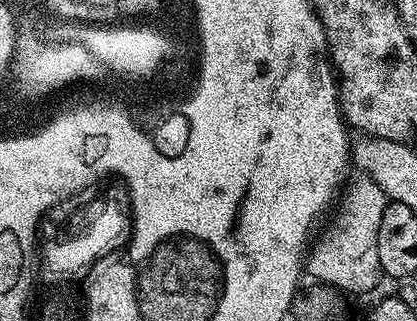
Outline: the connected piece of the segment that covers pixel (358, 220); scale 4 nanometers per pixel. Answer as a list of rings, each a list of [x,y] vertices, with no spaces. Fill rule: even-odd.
[[[360,178],[353,185],[348,185],[340,201],[341,213],[333,220],[329,233],[321,241],[308,249],[304,271],[314,276],[314,281],[325,286],[332,286],[342,293],[369,292],[377,284],[379,277],[379,254],[376,243],[379,242],[379,222],[383,222],[383,210],[387,203],[385,191],[376,182]]]

